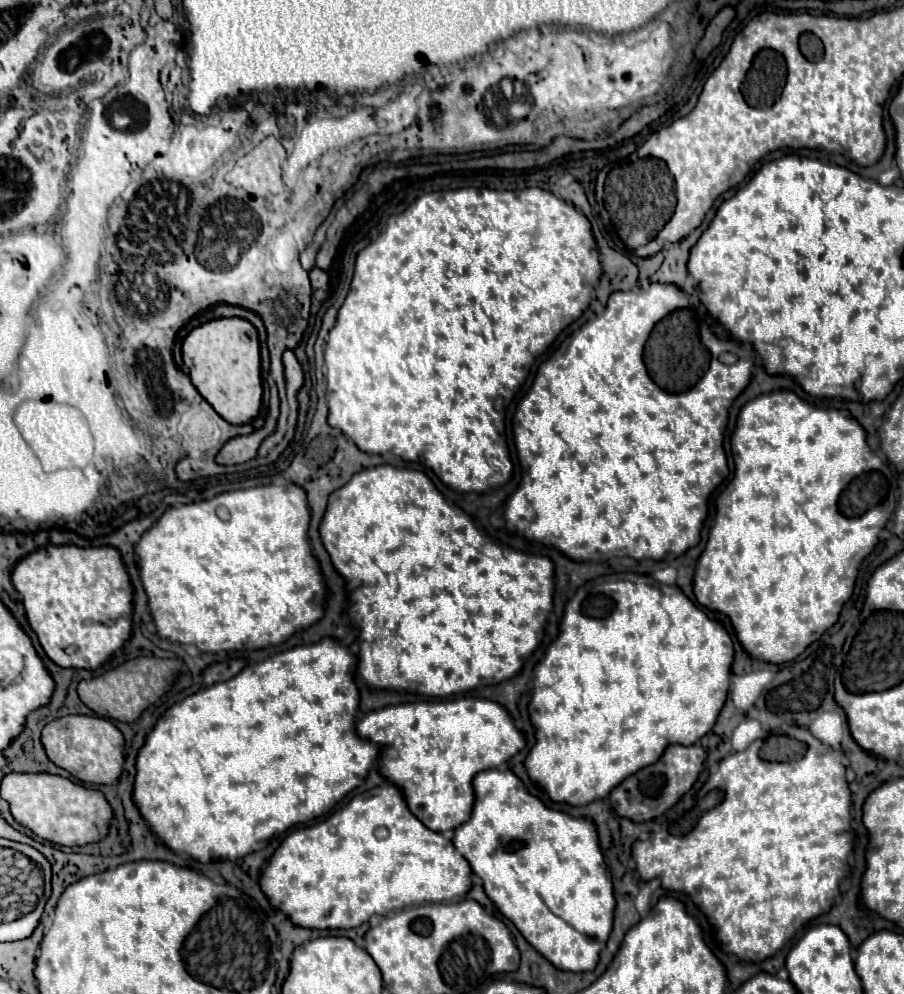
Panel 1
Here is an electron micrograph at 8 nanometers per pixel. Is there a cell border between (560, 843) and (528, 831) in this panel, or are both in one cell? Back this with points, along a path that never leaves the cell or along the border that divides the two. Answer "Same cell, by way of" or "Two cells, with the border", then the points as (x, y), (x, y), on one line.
Same cell, by way of (560, 836)

